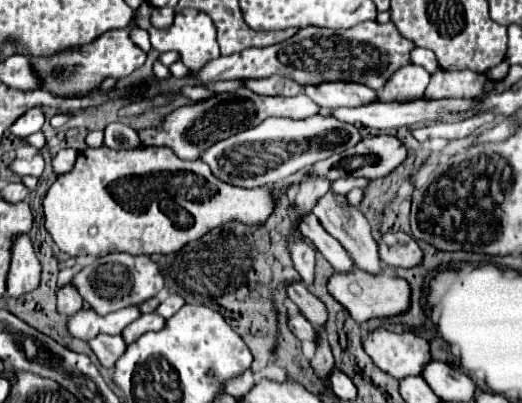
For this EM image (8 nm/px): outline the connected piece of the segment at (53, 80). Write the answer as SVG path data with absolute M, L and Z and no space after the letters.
M134 19L126 29L104 33L102 37L98 37L98 41L84 45L82 49L74 49L74 53L60 53L58 57L42 59L42 61L38 61L38 57L30 57L30 63L38 69L38 73L42 73L42 77L46 77L44 87L48 91L58 95L90 93L90 89L102 83L102 77L116 77L116 79L128 77L134 69L138 69L146 61L146 53L130 41L132 27L134 27Z

